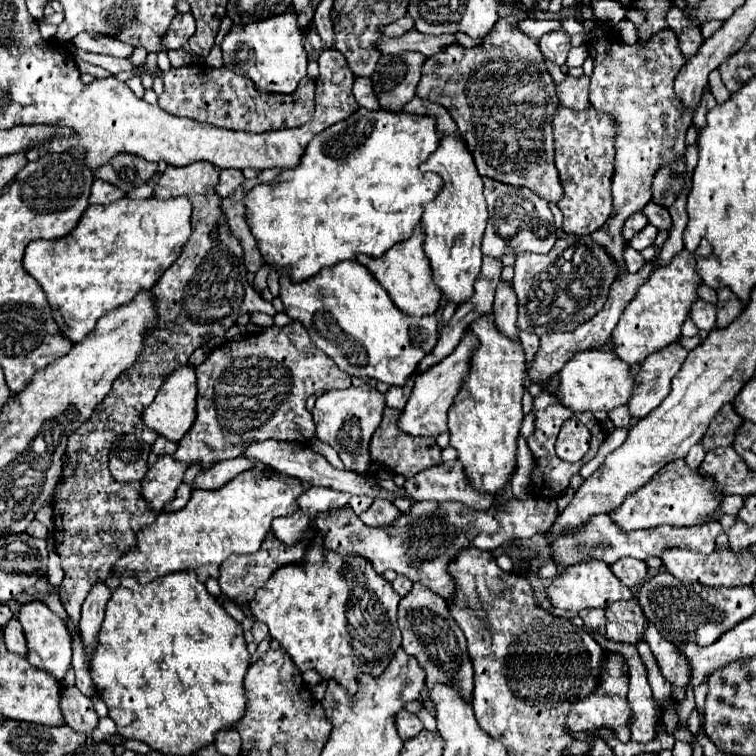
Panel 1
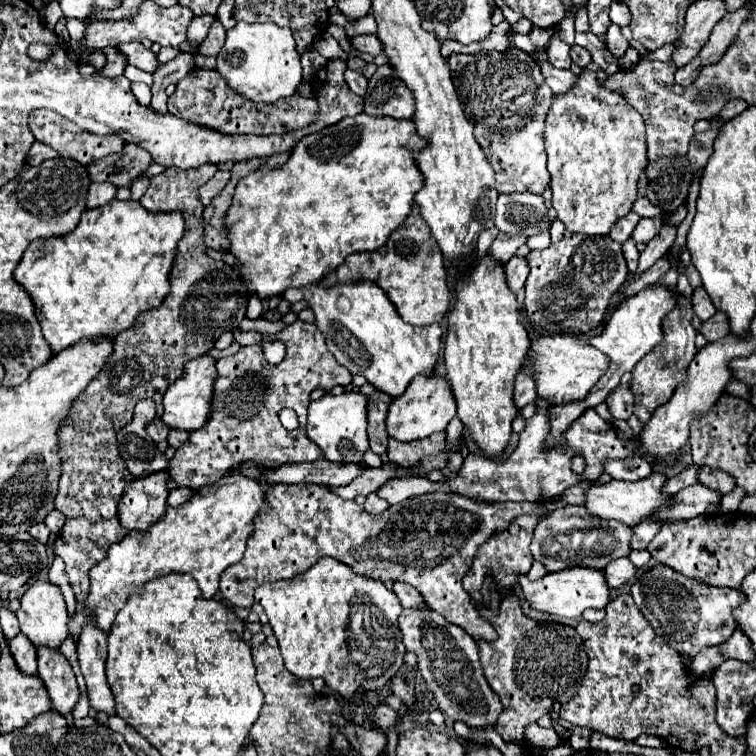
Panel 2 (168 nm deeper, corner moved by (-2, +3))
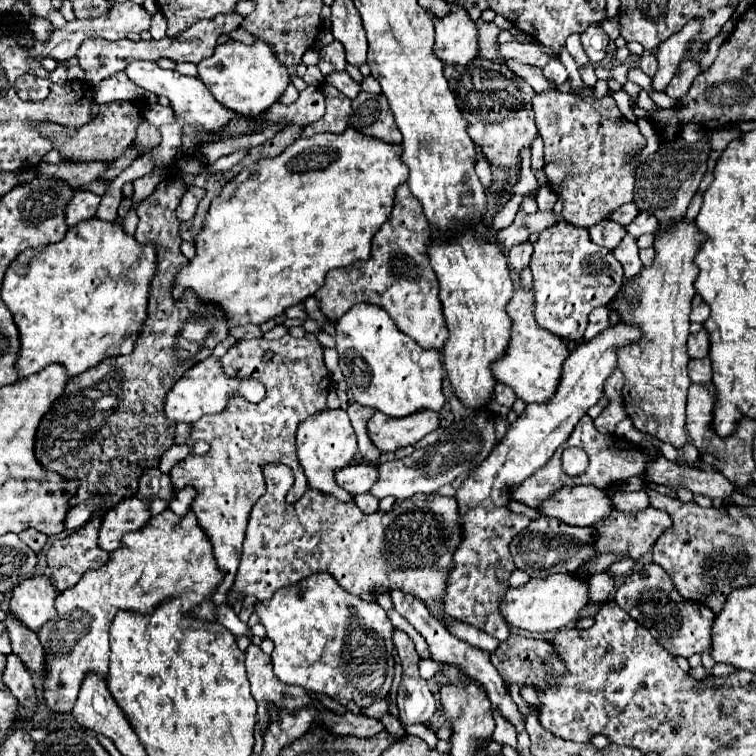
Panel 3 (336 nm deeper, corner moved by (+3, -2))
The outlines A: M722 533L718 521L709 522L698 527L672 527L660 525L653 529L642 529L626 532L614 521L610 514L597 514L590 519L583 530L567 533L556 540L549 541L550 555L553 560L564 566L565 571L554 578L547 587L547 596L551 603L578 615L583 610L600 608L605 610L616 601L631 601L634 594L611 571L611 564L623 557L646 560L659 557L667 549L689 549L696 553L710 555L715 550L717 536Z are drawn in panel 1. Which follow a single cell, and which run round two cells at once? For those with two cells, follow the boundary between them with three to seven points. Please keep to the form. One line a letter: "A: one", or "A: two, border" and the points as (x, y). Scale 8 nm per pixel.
A: two, border (609, 565), (603, 560), (592, 557), (581, 560), (566, 568)

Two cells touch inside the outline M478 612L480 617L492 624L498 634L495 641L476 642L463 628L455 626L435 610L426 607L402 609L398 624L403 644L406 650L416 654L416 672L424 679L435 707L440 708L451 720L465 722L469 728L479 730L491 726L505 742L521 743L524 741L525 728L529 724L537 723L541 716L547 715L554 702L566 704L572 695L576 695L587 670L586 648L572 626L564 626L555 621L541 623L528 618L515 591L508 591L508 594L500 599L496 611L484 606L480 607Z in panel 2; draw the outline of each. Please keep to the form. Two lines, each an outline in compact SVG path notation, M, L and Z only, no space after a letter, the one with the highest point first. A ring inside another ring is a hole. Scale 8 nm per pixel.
M508 591L508 594L500 599L496 611L484 606L480 607L478 612L480 617L492 624L498 634L495 641L477 642L484 677L487 678L488 686L491 686L503 704L503 710L500 711L499 719L496 719L494 728L505 742L521 743L524 741L525 728L529 724L537 723L541 716L547 715L554 702L566 704L572 695L576 695L576 690L587 670L586 648L582 638L572 626L564 626L555 621L541 623L528 618L528 615L521 608L518 594L515 591Z
M428 607L402 609L398 616L398 624L406 650L415 653L418 658L416 672L424 679L434 706L440 708L451 720L465 722L469 728L479 730L488 726L495 727L496 719L499 719L500 711L503 710L503 704L491 686L488 686L487 678L484 677L477 642L472 640L463 628L448 622Z

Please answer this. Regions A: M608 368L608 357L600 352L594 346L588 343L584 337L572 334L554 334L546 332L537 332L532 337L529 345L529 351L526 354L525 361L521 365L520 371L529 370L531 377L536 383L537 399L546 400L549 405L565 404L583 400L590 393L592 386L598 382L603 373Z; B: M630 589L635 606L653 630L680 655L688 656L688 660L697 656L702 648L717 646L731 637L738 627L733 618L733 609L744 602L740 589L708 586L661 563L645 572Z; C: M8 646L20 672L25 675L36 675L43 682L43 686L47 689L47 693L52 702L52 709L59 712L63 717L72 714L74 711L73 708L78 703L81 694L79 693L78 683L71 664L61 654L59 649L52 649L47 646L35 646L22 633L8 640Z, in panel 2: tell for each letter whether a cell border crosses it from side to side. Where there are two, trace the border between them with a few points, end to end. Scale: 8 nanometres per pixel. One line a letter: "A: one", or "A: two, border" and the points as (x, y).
A: one
B: one
C: two, border (36, 646), (36, 660), (36, 674)

